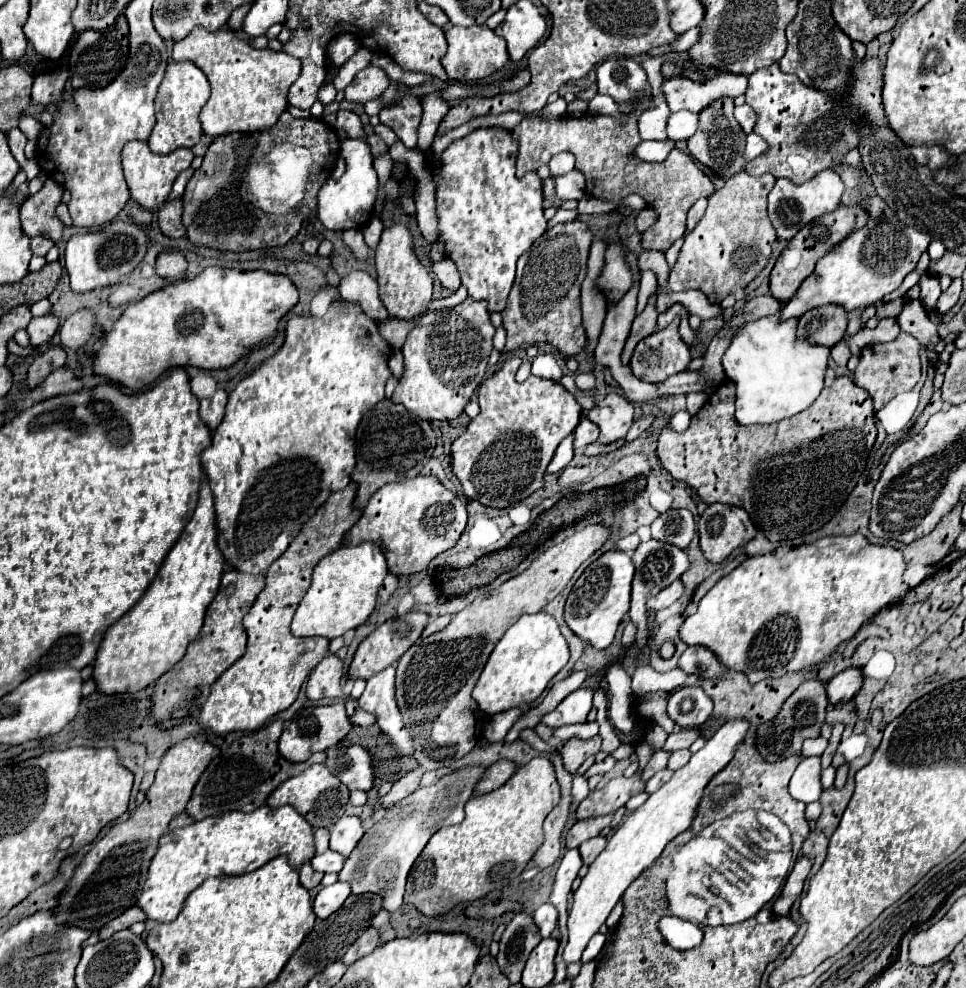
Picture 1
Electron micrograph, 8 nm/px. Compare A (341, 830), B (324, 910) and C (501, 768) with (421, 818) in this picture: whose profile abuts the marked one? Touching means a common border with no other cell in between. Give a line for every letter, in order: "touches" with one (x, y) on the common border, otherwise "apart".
A: touches (356, 843)
B: touches (347, 884)
C: touches (477, 781)

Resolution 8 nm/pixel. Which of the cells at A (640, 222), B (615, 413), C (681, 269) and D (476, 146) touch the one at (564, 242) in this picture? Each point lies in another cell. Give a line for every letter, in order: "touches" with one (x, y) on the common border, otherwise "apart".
A: apart
B: apart
C: apart
D: touches (515, 269)

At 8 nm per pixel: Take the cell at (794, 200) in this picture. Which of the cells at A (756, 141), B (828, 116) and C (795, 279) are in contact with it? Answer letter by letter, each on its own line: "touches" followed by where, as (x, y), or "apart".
A: apart
B: touches (797, 183)
C: touches (812, 220)

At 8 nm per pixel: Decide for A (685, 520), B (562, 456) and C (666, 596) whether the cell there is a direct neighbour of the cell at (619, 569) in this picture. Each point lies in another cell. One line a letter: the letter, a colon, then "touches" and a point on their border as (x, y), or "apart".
A: apart
B: apart
C: apart

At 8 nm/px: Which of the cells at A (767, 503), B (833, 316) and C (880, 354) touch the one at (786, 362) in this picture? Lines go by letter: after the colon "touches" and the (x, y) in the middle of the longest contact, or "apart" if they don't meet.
A: touches (769, 423)
B: touches (807, 341)
C: apart

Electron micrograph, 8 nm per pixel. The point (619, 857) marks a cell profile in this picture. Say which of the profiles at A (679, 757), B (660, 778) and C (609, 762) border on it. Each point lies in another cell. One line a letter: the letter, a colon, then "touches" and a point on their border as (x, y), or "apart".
A: touches (683, 764)
B: touches (662, 784)
C: apart

